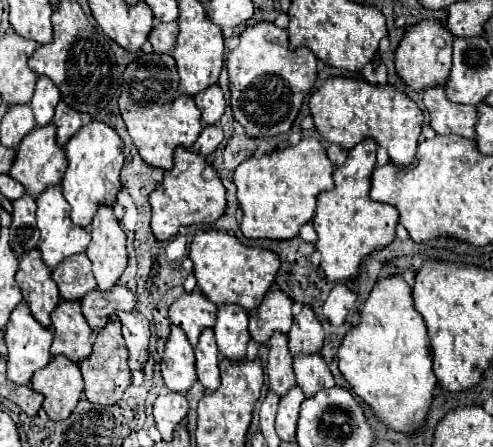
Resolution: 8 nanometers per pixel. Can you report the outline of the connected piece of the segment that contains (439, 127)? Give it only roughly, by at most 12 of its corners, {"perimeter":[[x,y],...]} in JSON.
{"perimeter":[[444,86],[422,100],[436,134],[476,136],[476,106],[452,104]]}

